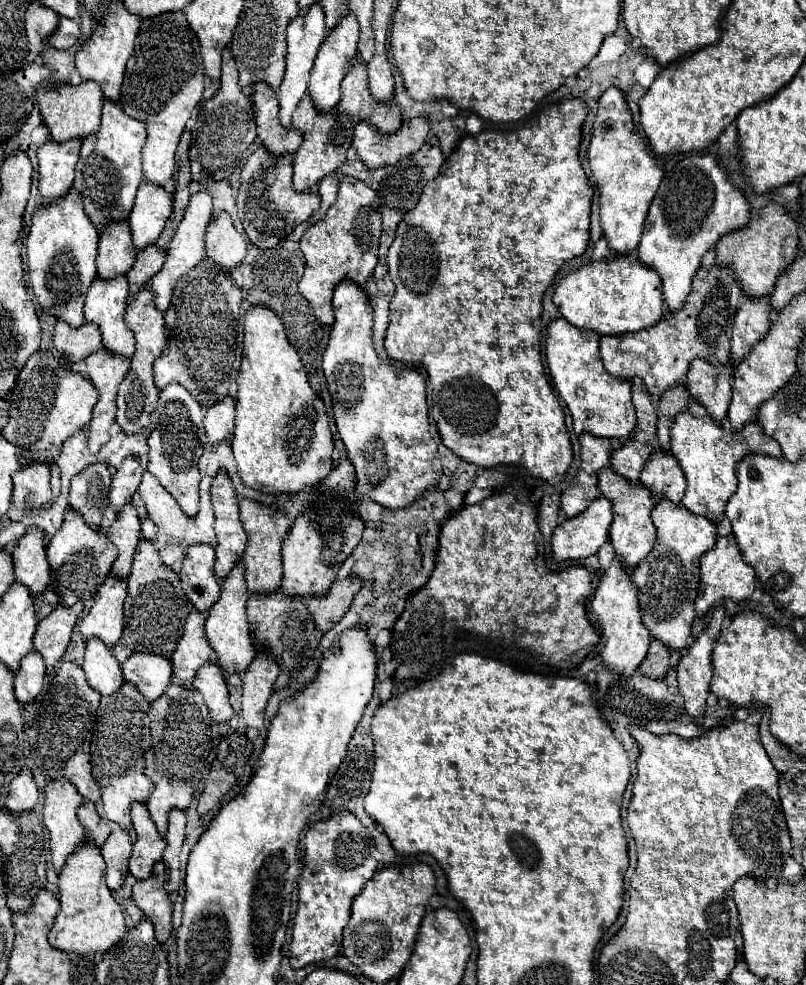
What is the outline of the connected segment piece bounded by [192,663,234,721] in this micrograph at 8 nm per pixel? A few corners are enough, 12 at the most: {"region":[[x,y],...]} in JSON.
{"region":[[220,665],[200,667],[192,685],[204,695],[214,721],[228,721],[234,709]]}

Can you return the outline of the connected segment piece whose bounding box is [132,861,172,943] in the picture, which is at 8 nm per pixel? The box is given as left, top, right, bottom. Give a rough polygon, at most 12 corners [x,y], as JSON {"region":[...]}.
{"region":[[166,865],[136,881],[132,897],[154,923],[156,939],[172,935],[172,901],[164,889]]}

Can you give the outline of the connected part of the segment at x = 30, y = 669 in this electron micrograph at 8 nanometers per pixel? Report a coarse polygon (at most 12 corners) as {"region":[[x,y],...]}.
{"region":[[38,651],[20,661],[16,697],[28,703],[40,693],[46,663]]}

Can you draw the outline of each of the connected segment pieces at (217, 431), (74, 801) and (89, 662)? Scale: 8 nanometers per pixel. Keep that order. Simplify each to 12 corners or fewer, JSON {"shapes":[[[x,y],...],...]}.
{"shapes":[[[230,395],[208,407],[204,417],[210,443],[232,439],[234,407]],[[68,779],[44,787],[54,869],[84,841],[82,795]],[[102,639],[86,641],[88,685],[112,695],[124,683],[116,653]]]}

